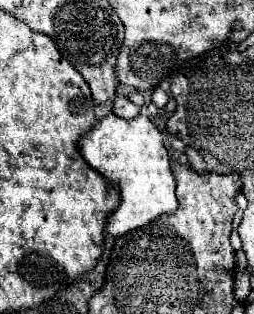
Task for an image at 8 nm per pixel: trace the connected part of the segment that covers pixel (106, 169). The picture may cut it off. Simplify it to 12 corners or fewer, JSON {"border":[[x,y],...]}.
{"border":[[107,114],[79,138],[119,190],[111,236],[177,208],[163,134]]}

